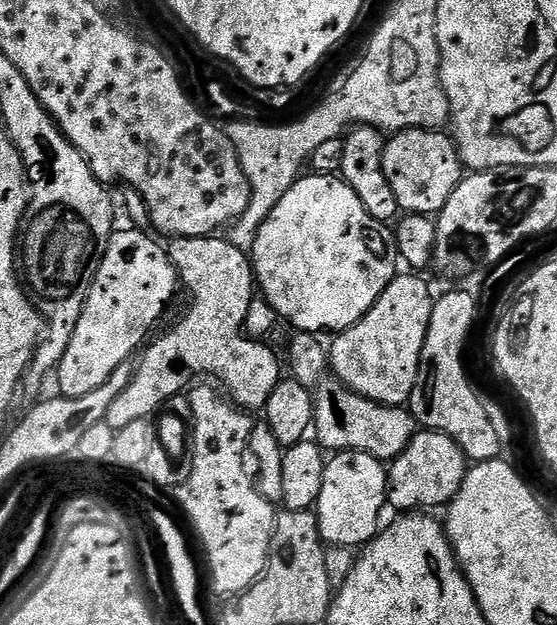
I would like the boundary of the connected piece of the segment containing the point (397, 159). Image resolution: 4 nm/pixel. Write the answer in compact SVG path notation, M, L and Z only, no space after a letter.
M403 129L393 134L382 146L382 167L384 179L388 179L388 187L396 194L396 203L403 214L436 215L464 176L453 140L445 132L433 129Z

